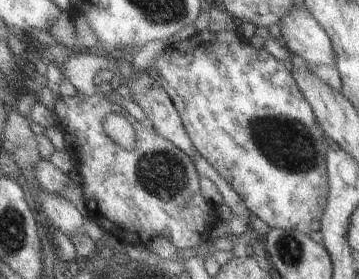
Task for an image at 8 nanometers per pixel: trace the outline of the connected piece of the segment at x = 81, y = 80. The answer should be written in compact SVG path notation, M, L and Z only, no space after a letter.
M102 53L78 54L73 55L63 65L67 79L75 86L77 92L84 96L93 97L97 93L97 87L94 83L95 72L106 67L105 64L111 64L110 55Z

